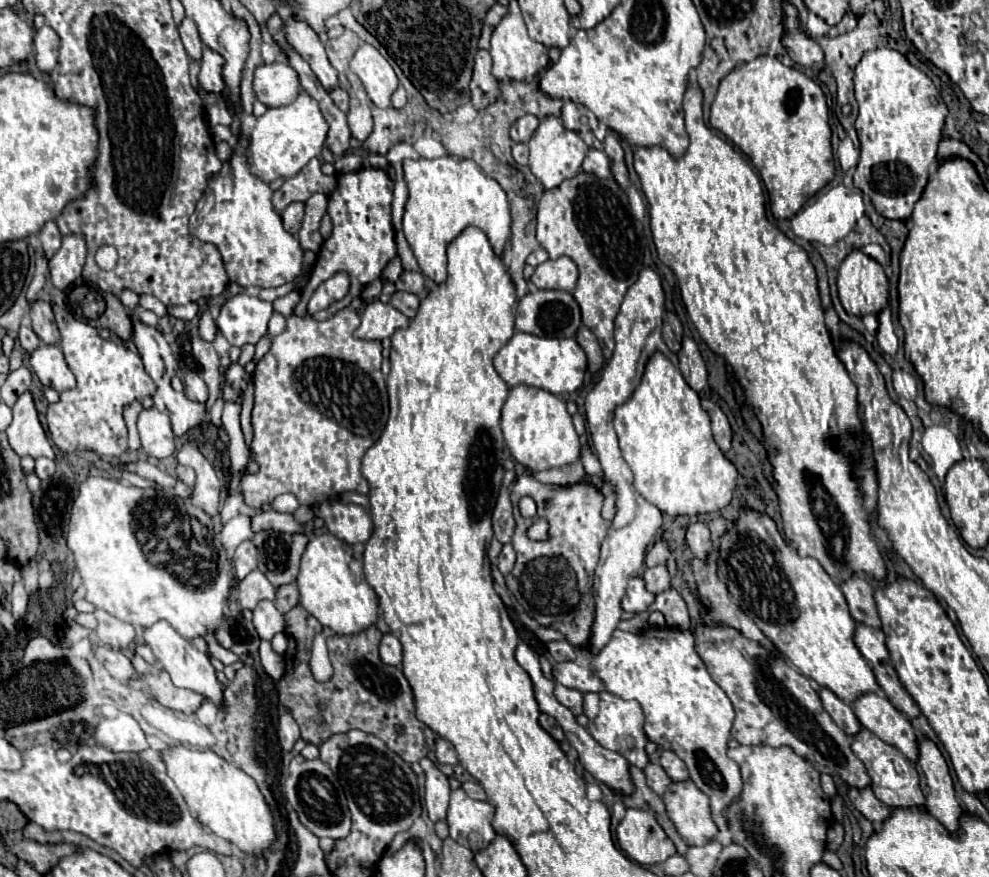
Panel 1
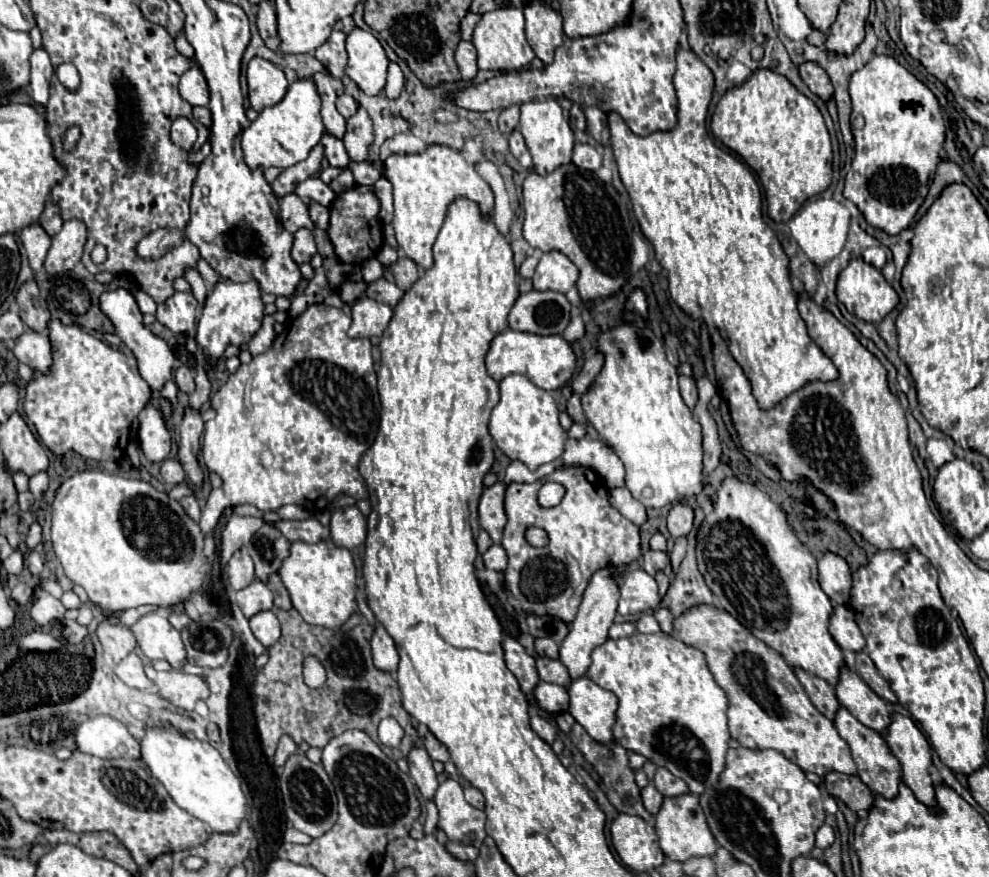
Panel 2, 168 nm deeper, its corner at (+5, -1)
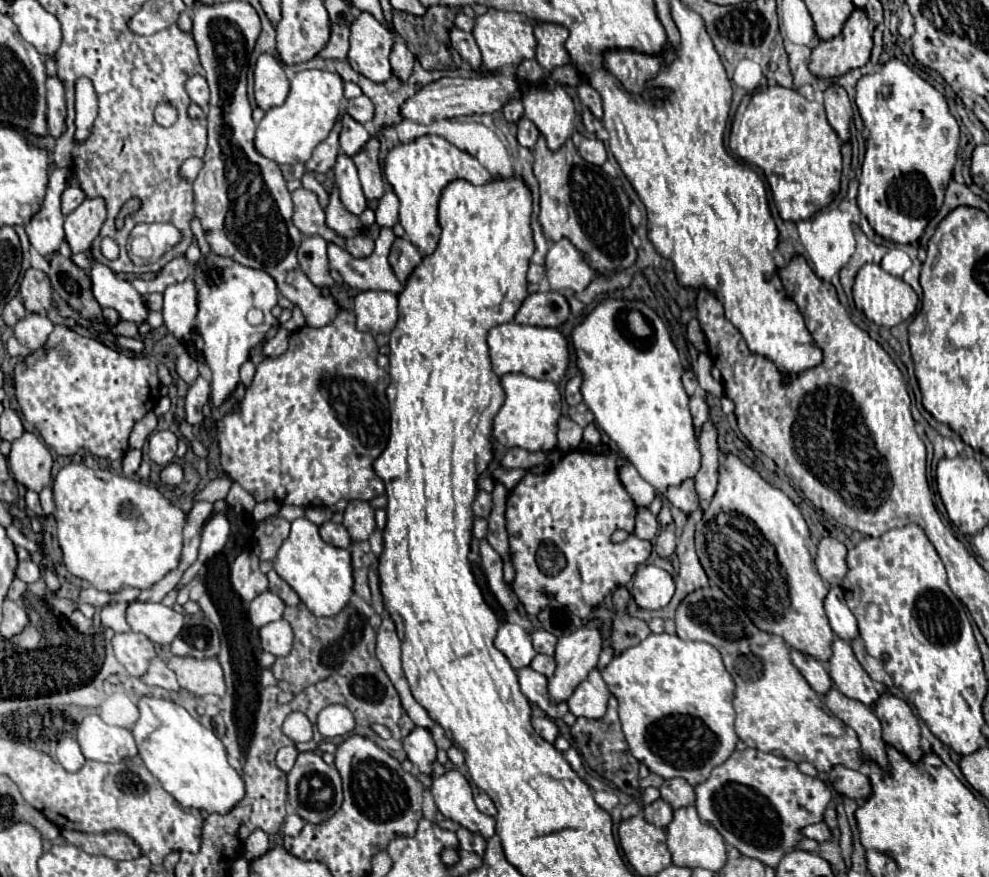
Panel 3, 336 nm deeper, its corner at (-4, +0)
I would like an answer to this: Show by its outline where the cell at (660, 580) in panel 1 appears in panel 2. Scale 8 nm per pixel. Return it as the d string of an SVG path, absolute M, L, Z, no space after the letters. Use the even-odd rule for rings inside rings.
M648 549L644 555L642 555L642 567L646 569L646 573L654 575L658 569L664 569L668 565L668 555L664 551L654 551L654 549Z

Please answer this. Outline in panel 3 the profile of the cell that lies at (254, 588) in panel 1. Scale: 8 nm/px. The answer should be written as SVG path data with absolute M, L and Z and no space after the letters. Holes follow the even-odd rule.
M267 590L251 600L249 618L251 618L253 626L261 628L273 620L279 620L283 616L283 610L285 610L283 600L279 600L279 596L275 596L273 592Z

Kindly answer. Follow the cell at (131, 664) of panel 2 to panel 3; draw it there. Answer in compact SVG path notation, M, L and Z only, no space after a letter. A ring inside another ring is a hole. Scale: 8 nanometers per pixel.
M159 658L151 660L151 664L147 668L147 676L141 676L141 680L145 684L149 684L149 686L161 686L165 690L179 690L179 684L177 684L175 674Z

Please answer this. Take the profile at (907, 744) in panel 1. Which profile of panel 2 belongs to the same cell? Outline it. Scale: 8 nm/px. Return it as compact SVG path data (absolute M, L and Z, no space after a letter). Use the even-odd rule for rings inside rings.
M850 667L840 669L840 679L834 687L836 697L842 707L846 707L858 721L870 725L870 729L878 729L884 733L890 723L890 713L886 703L858 677L858 673Z

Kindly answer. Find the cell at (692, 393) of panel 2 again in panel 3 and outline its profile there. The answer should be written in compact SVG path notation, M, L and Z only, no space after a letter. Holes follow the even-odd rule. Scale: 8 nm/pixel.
M691 396L689 406L691 406L691 414L693 414L693 424L695 424L697 434L699 434L701 424L709 418L709 406L707 406L705 398L701 398L701 396Z

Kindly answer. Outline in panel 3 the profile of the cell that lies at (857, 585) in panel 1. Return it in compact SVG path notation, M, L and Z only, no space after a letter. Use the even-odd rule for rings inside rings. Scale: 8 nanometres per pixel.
M823 538L817 546L817 570L831 586L841 586L847 576L847 548L835 538Z

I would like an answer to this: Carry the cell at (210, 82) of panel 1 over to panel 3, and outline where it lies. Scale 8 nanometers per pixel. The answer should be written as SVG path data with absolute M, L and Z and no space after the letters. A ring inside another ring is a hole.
M197 74L197 76L189 78L187 84L185 84L185 88L187 88L189 98L195 104L199 104L203 110L207 110L207 96L209 96L209 92L207 92L207 80L203 80L203 76Z

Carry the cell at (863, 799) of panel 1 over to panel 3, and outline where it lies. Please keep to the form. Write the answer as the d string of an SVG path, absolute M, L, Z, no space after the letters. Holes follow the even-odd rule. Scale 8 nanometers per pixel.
M835 766L831 772L829 772L829 780L833 784L833 788L851 798L851 800L867 800L871 796L871 782L867 776L863 776L861 772L857 770L851 770L851 768L843 768L843 766Z

